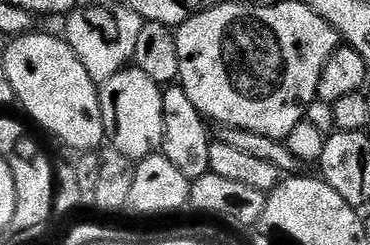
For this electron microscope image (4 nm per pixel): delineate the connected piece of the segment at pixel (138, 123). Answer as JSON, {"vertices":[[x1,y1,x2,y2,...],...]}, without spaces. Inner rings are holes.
{"vertices":[[136,66,126,67,124,72,115,74,106,84,100,85,101,113,105,123,105,135,108,143,115,150,127,154,135,162,158,151,163,142,163,98,162,85,151,82,147,74,143,74]]}

